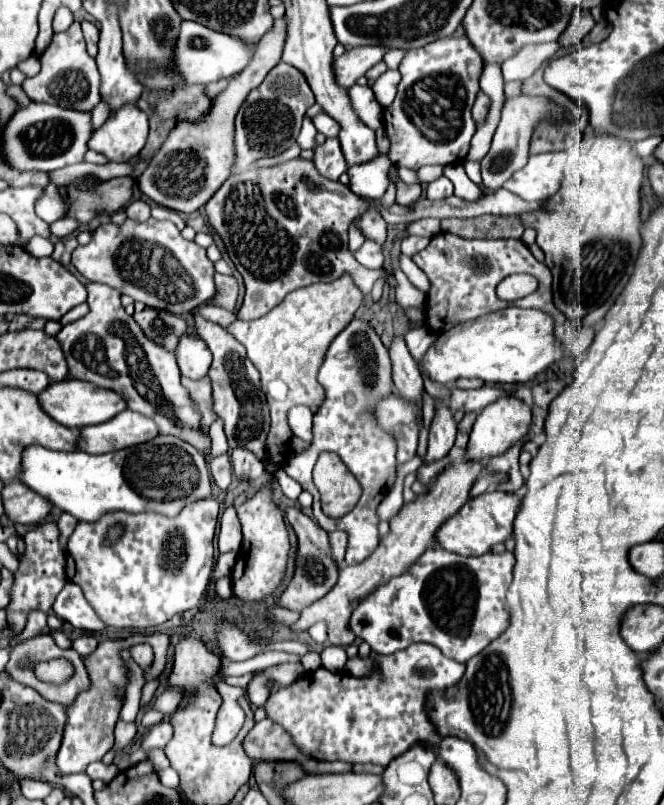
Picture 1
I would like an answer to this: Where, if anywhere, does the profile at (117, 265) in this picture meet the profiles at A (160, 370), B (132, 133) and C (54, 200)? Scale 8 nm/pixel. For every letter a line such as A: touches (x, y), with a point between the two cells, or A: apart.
A: touches (107, 285)
B: apart
C: apart

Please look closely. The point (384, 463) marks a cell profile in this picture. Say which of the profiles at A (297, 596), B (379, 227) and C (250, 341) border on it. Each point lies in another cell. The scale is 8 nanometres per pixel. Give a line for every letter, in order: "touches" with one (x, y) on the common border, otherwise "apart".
A: touches (319, 525)
B: apart
C: touches (323, 361)

